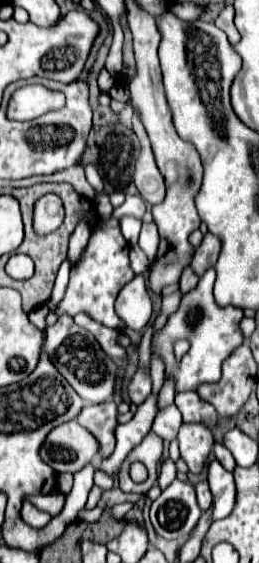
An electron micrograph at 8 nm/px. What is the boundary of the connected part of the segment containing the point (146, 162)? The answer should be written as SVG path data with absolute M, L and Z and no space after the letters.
M134 110L134 116L132 116L132 124L134 124L134 132L138 134L140 144L142 144L142 152L138 156L136 170L134 170L134 184L136 184L140 194L166 194L164 178L162 178L162 174L160 174L160 170L154 162L154 154L152 154L152 148L150 148L148 134L146 134L136 110Z

